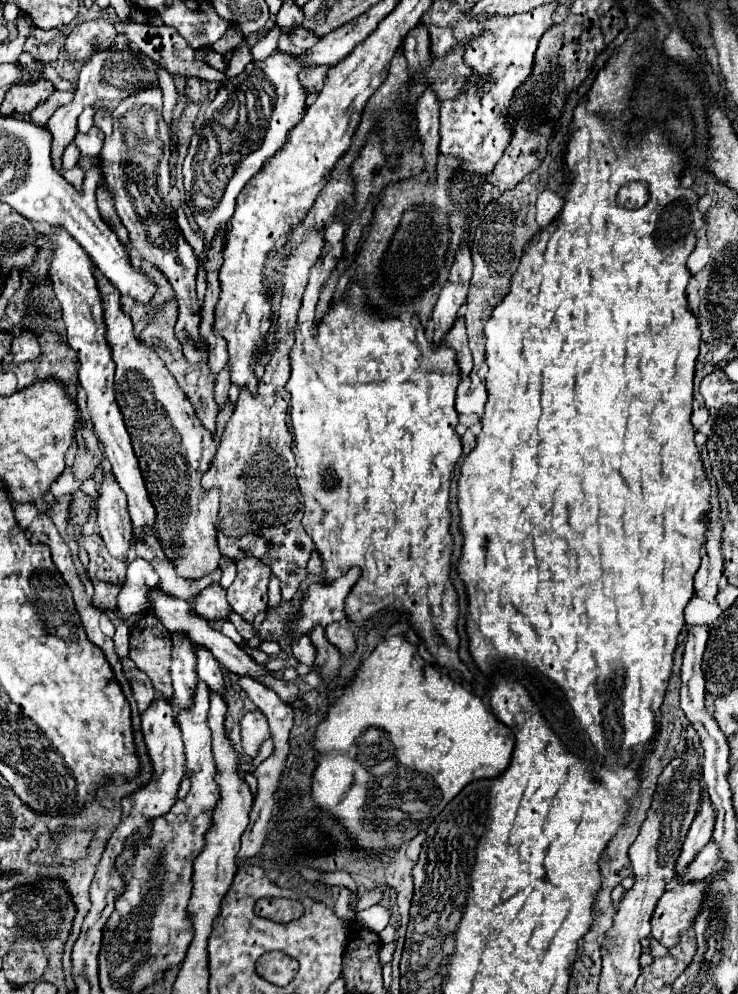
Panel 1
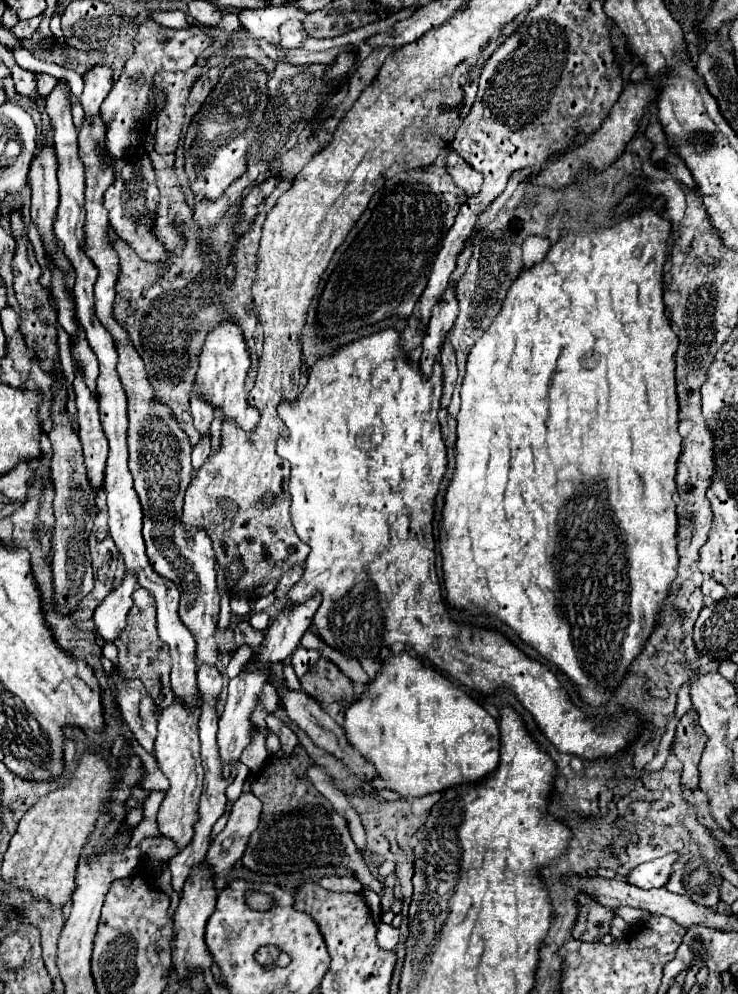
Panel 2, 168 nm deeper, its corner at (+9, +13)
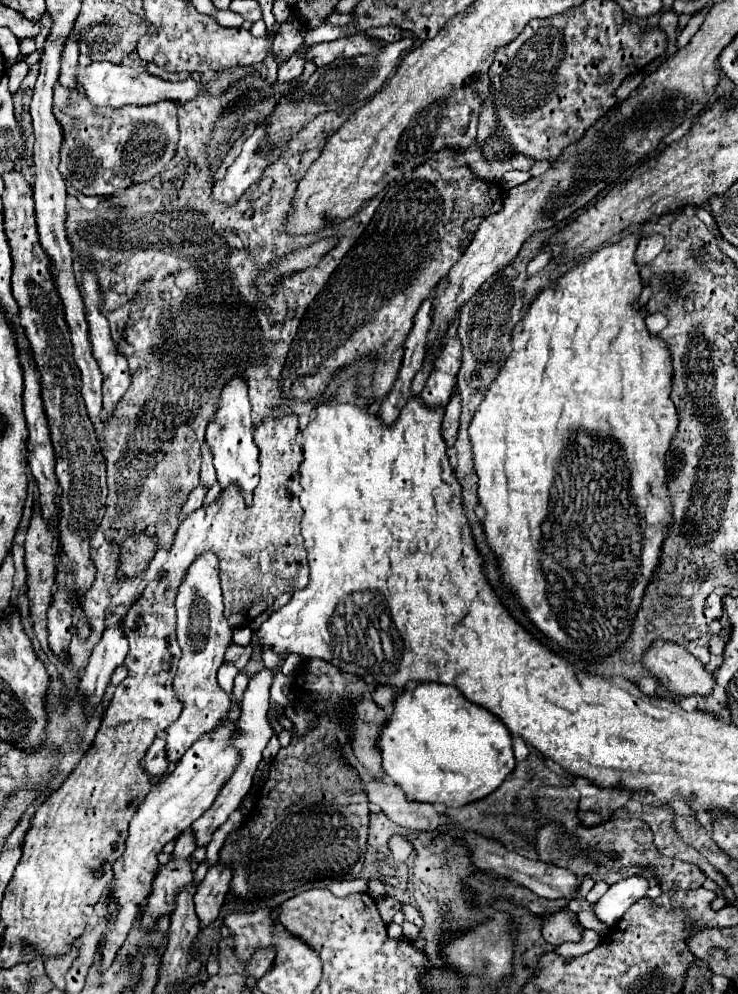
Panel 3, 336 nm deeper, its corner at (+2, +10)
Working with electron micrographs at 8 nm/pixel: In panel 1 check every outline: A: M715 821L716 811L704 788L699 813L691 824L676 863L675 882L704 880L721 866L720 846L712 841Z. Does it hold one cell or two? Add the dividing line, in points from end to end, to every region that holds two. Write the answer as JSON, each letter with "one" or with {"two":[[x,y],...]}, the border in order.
{"A":{"two":[[712,841],[687,866],[682,875],[683,880]]}}

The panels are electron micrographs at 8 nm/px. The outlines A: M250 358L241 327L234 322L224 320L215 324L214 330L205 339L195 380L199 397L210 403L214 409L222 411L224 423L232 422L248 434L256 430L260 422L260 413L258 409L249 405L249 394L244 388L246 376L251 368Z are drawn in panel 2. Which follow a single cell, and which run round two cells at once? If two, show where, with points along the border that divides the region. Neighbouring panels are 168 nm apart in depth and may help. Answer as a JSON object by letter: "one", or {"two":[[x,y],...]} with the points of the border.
{"A":"one"}

